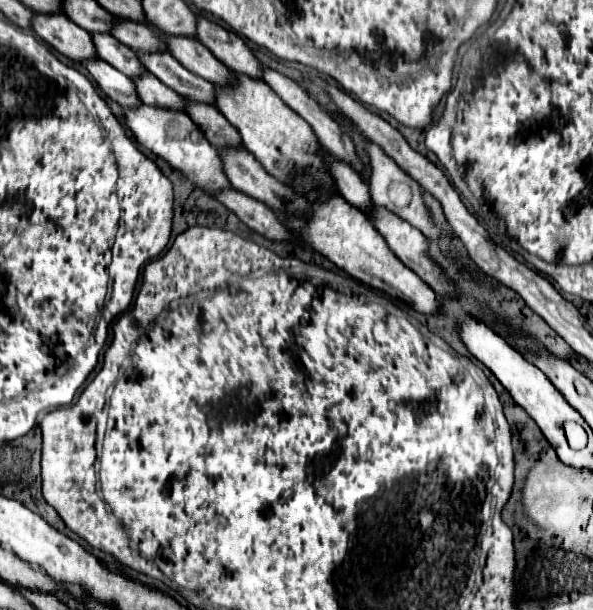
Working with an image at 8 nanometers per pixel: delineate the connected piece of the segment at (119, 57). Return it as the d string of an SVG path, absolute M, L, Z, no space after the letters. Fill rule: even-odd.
M91 33L97 53L103 61L107 61L109 65L113 65L115 69L119 69L121 73L125 73L127 77L137 77L137 73L141 73L141 69L145 69L145 65L141 65L141 61L137 61L137 57L133 57L133 51L125 45L121 45L113 35L101 35L101 33Z

